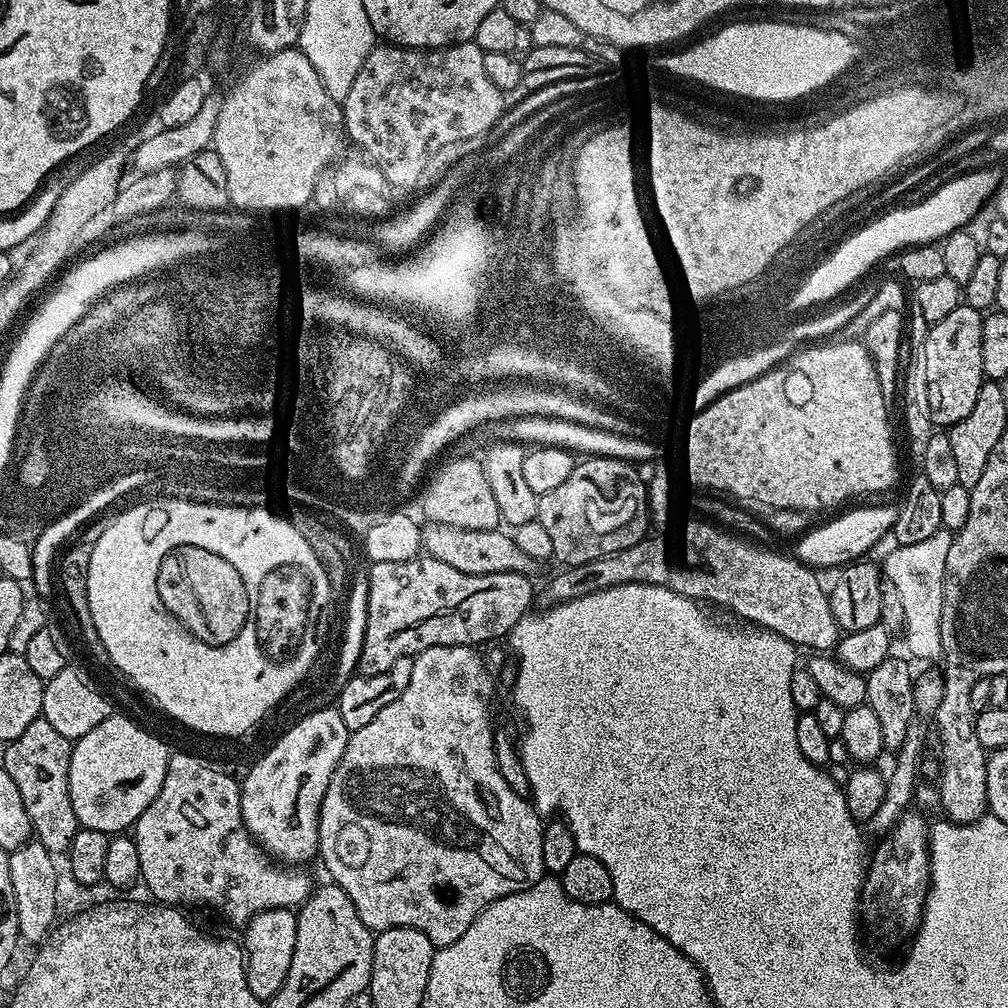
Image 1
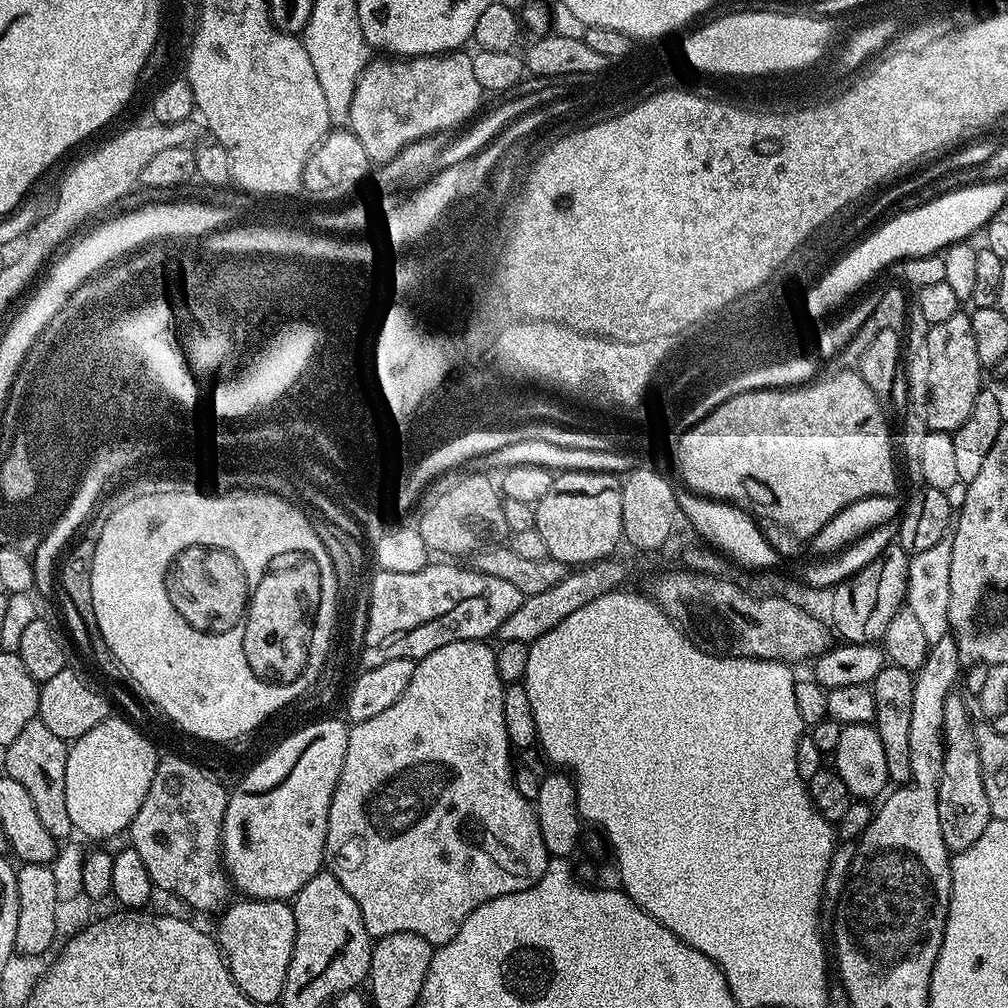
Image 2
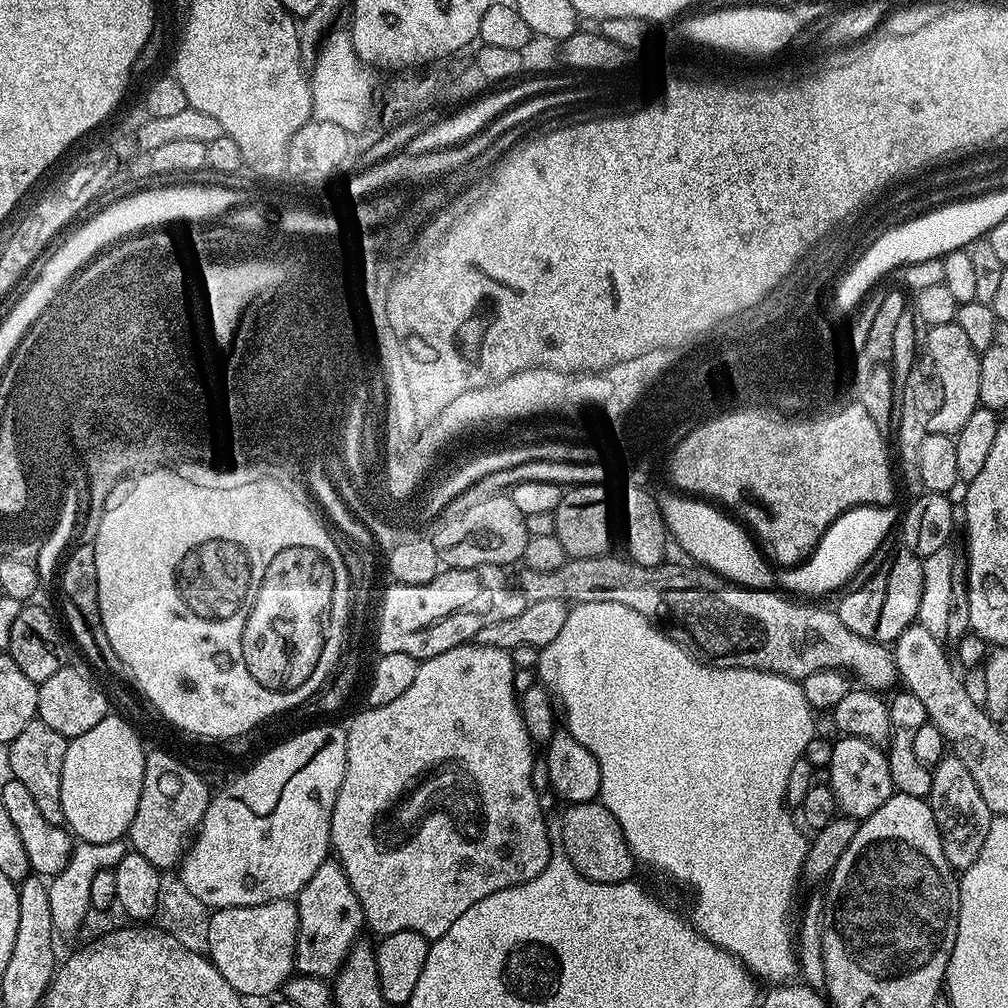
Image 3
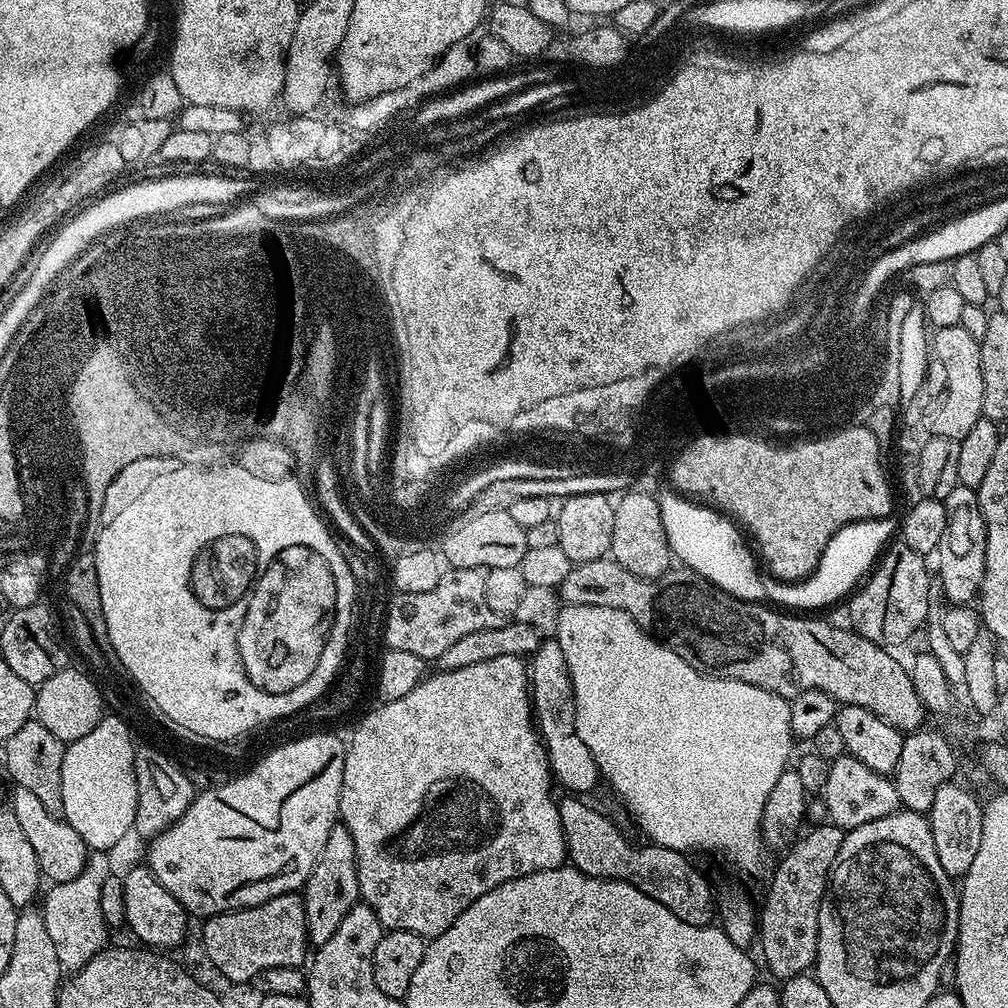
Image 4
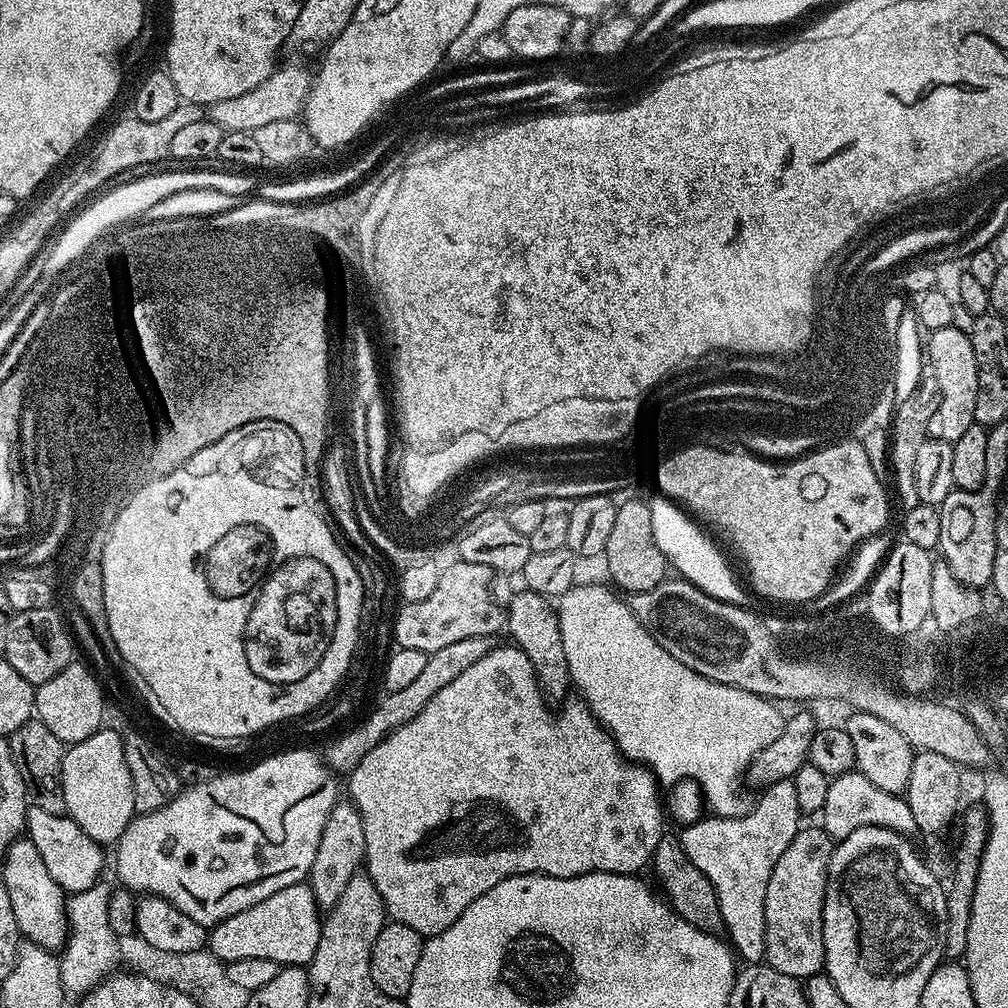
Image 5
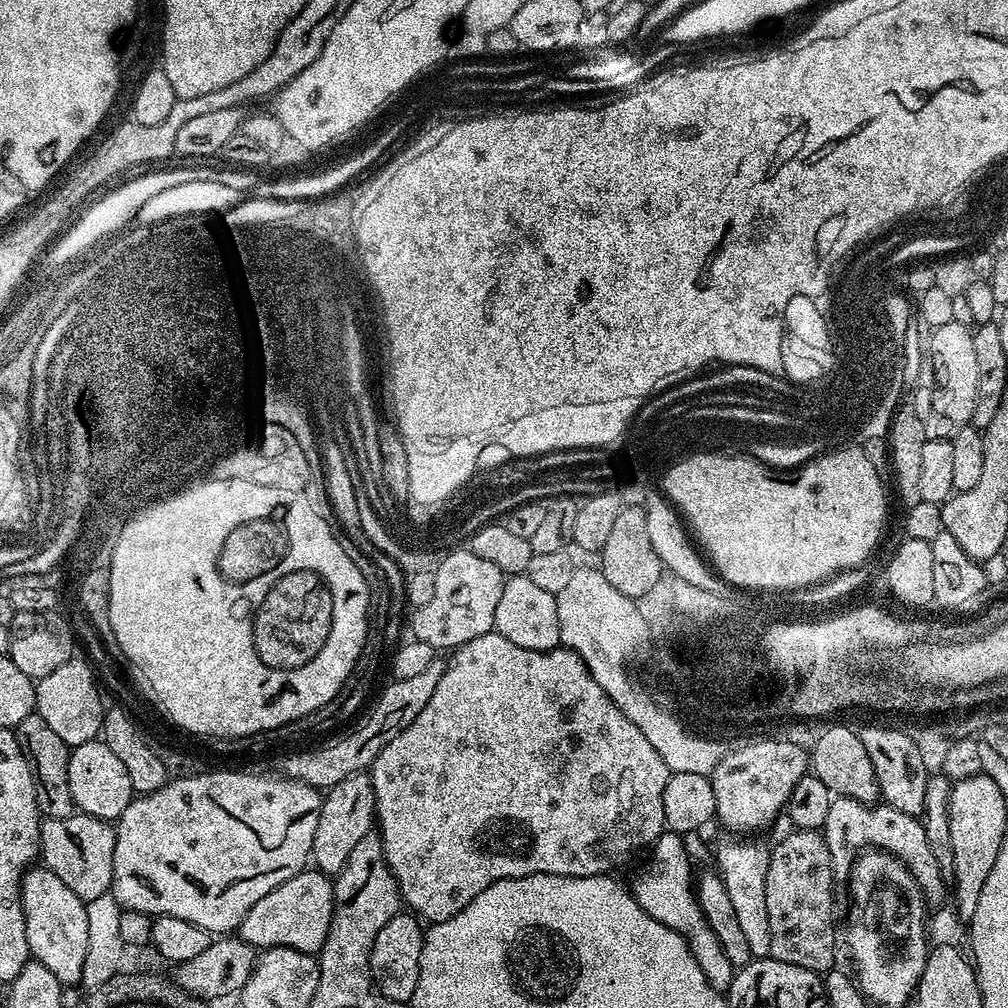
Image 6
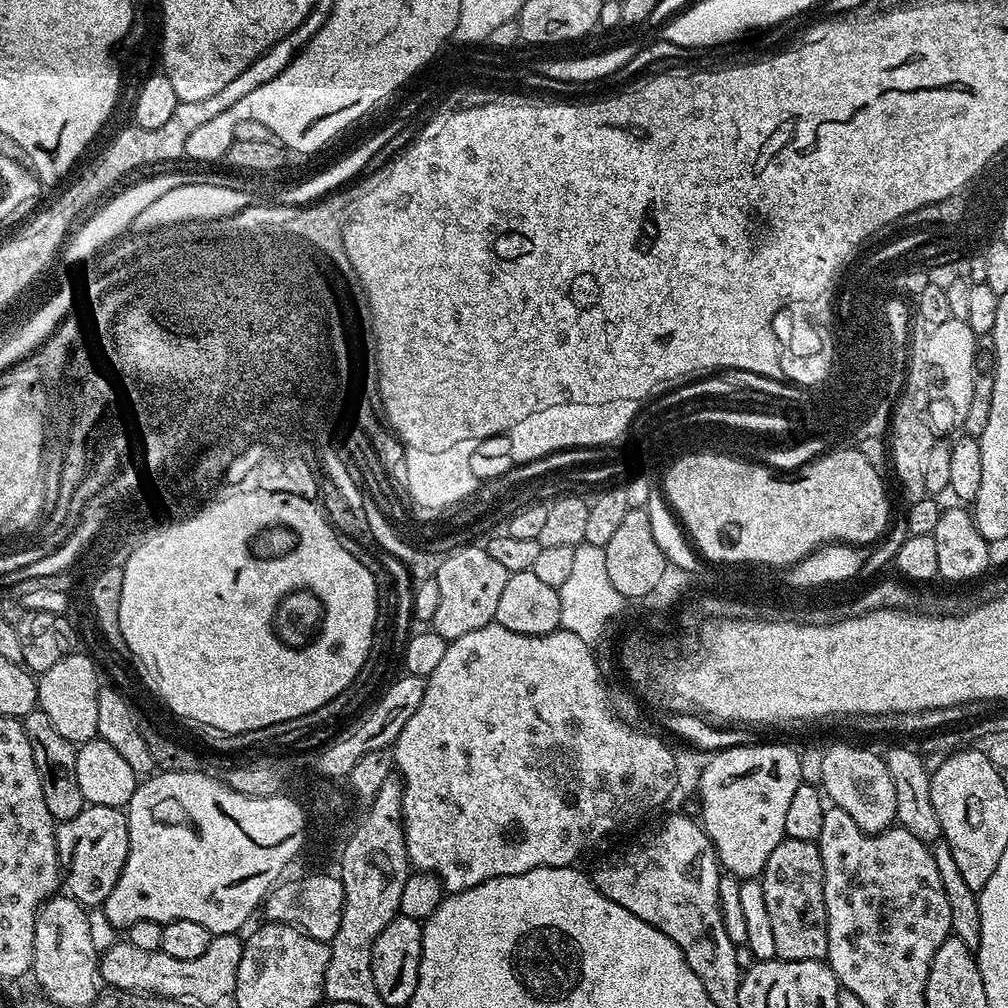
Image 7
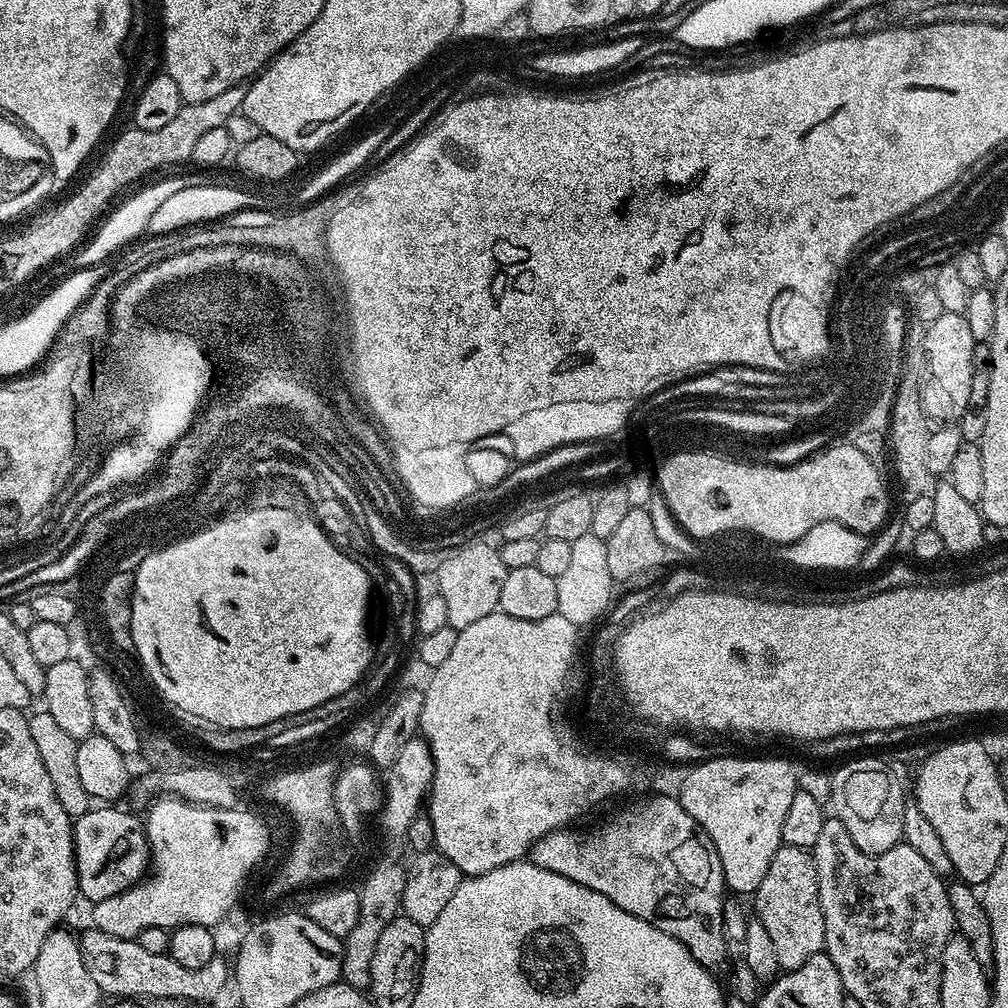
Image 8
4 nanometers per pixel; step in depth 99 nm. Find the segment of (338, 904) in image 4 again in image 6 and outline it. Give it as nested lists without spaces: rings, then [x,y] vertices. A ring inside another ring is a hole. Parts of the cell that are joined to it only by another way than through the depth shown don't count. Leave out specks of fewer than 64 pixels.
[[[363,771],[350,774],[350,778],[342,778],[338,786],[329,788],[323,793],[318,826],[314,826],[311,863],[325,876],[335,878],[342,870],[342,866],[346,866],[346,858],[350,858],[354,846],[358,846],[358,842],[362,842],[362,838],[366,838],[373,831],[375,824],[376,799],[371,775]]]

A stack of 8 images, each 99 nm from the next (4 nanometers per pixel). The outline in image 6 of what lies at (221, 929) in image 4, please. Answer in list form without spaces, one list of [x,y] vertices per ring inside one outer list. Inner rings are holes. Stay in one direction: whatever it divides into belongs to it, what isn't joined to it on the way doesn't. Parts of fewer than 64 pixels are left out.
[[[305,870],[294,874],[294,878],[286,878],[282,886],[274,886],[266,898],[254,902],[250,906],[250,914],[242,918],[238,935],[241,940],[252,945],[257,950],[266,948],[293,948],[299,952],[319,953],[321,946],[326,942],[326,934],[330,934],[330,922],[334,914],[334,890],[333,881],[319,870]]]

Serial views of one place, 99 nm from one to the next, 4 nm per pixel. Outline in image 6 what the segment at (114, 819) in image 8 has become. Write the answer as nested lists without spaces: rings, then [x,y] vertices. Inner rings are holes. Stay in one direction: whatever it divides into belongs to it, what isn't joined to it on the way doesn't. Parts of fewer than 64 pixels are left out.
[[[73,814],[61,820],[45,819],[40,825],[40,856],[43,867],[54,870],[78,898],[85,902],[107,893],[112,887],[116,829],[107,820]]]

